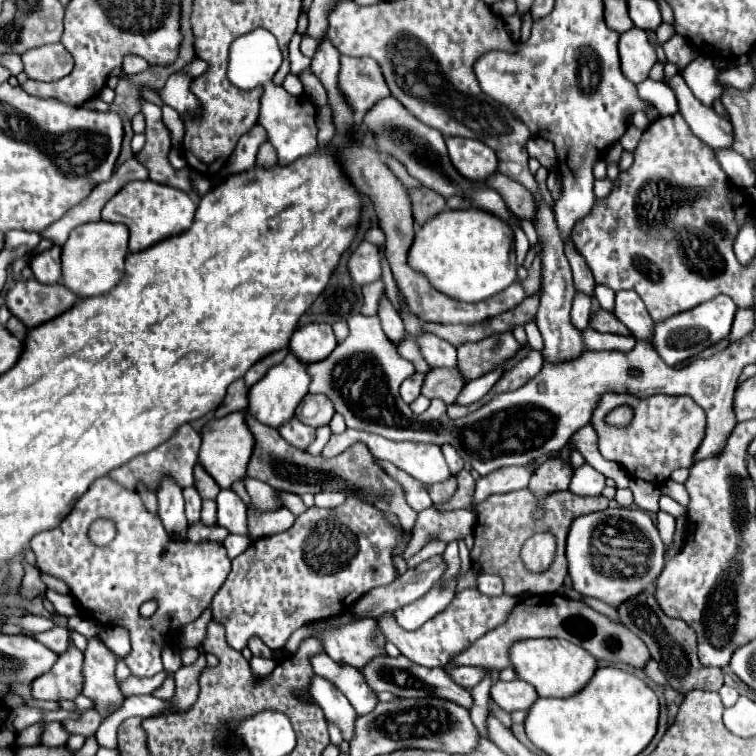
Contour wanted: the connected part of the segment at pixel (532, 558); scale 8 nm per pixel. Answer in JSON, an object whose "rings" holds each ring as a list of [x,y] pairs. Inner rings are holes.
{"rings":[[[539,532],[531,536],[521,548],[521,560],[525,568],[533,574],[543,574],[555,560],[557,540],[551,532]]]}

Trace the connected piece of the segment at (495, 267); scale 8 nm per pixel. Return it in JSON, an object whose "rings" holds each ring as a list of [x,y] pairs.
{"rings":[[[467,208],[467,210],[443,210],[429,222],[425,222],[419,232],[415,234],[413,246],[409,250],[409,264],[423,272],[429,282],[447,296],[453,296],[457,300],[465,302],[477,302],[485,300],[507,286],[511,286],[517,278],[517,262],[515,262],[515,248],[513,248],[513,230],[507,222],[503,222],[499,216],[485,212],[481,208]]]}

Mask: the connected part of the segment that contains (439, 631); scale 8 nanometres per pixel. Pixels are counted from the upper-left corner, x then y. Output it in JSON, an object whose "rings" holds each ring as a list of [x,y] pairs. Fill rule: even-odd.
{"rings":[[[465,588],[461,592],[455,594],[455,598],[451,600],[451,604],[439,612],[437,616],[433,616],[433,620],[427,620],[419,630],[415,632],[407,632],[403,630],[393,612],[385,612],[377,618],[379,626],[381,626],[381,632],[385,636],[387,642],[395,644],[403,656],[407,656],[409,660],[413,660],[415,664],[421,664],[421,666],[427,666],[427,668],[445,668],[453,662],[453,658],[457,654],[461,654],[463,650],[467,650],[477,638],[481,638],[483,634],[495,630],[497,626],[505,624],[511,610],[515,608],[515,604],[521,600],[523,596],[507,596],[507,594],[501,594],[501,596],[485,596],[481,594],[477,588]]]}

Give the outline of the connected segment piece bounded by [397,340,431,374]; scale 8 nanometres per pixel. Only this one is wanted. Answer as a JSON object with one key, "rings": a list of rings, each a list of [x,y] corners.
{"rings":[[[415,340],[401,342],[401,344],[397,346],[397,350],[399,350],[399,354],[401,354],[403,358],[407,358],[409,362],[413,362],[413,366],[417,368],[417,372],[419,372],[419,374],[427,374],[427,372],[431,370],[431,366],[423,360],[421,350],[419,350],[419,346],[417,346],[417,342],[415,342]]]}

